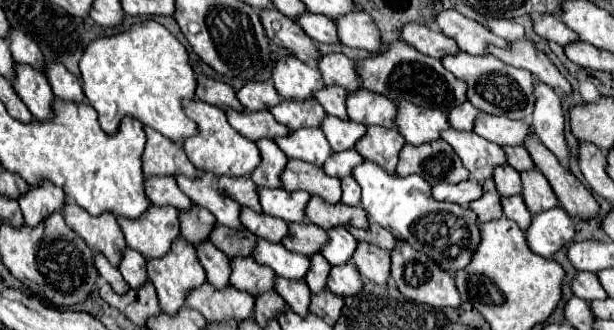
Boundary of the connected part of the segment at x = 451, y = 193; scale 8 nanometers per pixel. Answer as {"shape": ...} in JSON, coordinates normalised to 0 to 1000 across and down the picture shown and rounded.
{"shape":[[[759,542],[743,561],[713,555],[704,567],[704,591],[710,609],[733,609],[733,615],[746,615],[759,627],[765,609],[775,609],[785,597],[785,561],[772,542]]]}

